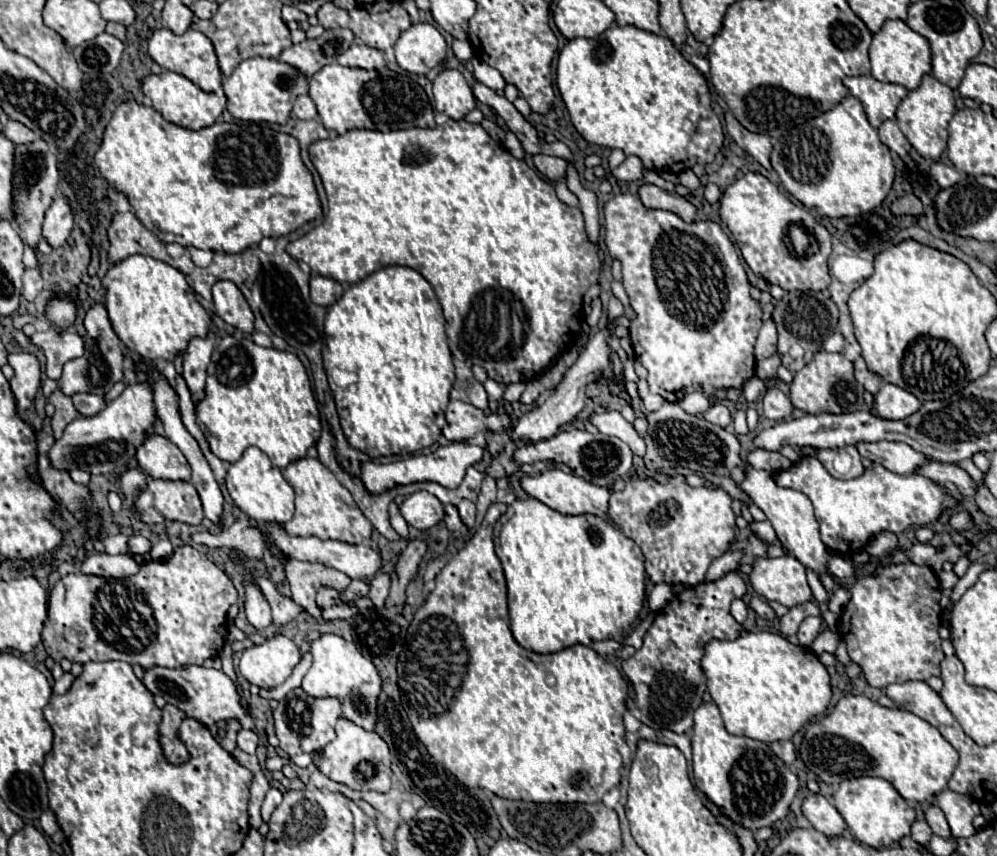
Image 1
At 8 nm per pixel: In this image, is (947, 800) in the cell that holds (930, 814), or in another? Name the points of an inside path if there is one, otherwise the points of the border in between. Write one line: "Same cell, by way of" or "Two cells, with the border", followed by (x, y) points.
Two cells, with the border (933, 803), (943, 810), (943, 813), (945, 814), (947, 821), (949, 822), (949, 827), (951, 828), (952, 838)

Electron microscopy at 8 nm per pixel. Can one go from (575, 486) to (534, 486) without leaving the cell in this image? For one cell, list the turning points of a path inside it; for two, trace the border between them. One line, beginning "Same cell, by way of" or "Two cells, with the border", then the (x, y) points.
Same cell, by way of (553, 483)

